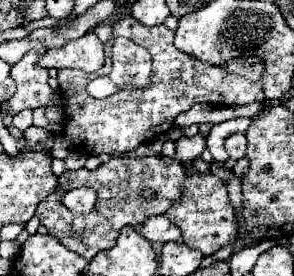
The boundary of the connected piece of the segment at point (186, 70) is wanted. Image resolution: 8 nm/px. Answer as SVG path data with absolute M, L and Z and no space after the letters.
M125 16L113 24L113 38L127 36L135 44L141 44L151 52L153 58L153 80L147 90L125 90L117 92L109 98L95 100L87 96L81 84L69 86L65 94L69 94L65 108L65 136L73 148L81 146L85 154L103 154L103 152L131 152L143 142L165 134L179 112L199 104L249 104L263 100L261 90L261 74L263 64L243 58L229 60L225 66L211 66L207 62L199 62L193 56L175 48L173 41L175 32L167 30L164 24L143 26L133 16Z

